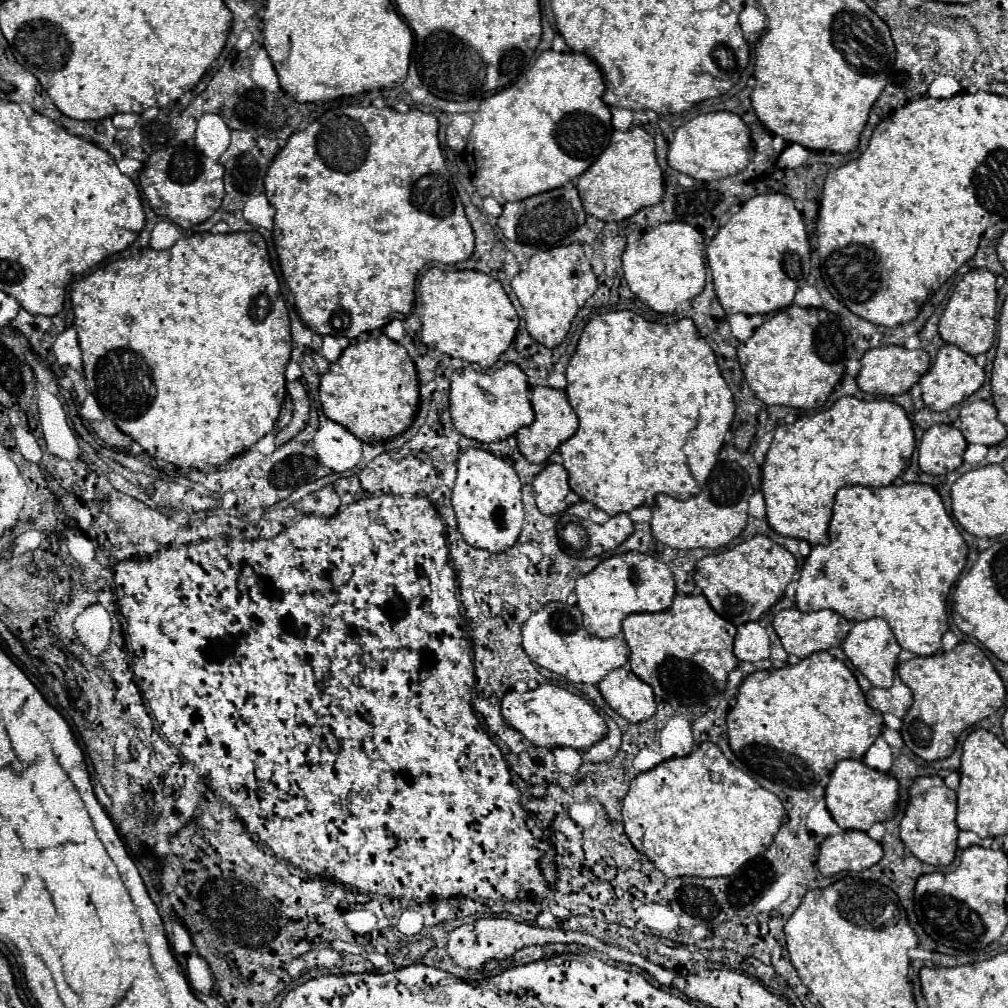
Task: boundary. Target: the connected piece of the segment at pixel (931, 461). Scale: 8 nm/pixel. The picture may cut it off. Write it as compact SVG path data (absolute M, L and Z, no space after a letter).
M936 424L926 434L918 448L918 462L924 472L948 474L960 466L966 450L962 432L948 424Z

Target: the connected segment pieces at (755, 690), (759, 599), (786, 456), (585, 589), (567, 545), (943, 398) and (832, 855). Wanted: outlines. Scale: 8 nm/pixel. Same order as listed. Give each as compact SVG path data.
M828 650L812 652L794 666L752 672L740 686L736 704L728 714L728 736L738 762L770 782L788 788L812 788L816 786L816 776L830 774L838 760L862 758L882 730L882 712L868 704L848 666Z
M758 534L726 552L704 556L695 568L694 580L710 606L724 620L738 626L748 620L760 620L764 610L784 594L796 574L796 568L798 562L786 548L772 542L766 534Z
M842 396L834 402L832 408L818 412L814 416L800 416L792 424L776 428L774 442L766 454L766 462L761 466L761 492L766 498L766 518L770 526L792 538L804 538L810 544L828 542L828 524L832 518L832 498L834 494L848 484L862 486L886 486L902 474L916 440L913 421L902 406L880 398L880 400L858 400L854 396Z
M620 552L604 558L592 572L576 580L578 606L584 614L584 626L598 638L614 638L622 632L622 620L636 612L668 610L676 596L676 580L670 568L644 552Z
M580 500L580 502L568 506L568 508L558 516L560 548L562 548L562 552L568 554L568 556L574 556L574 554L578 556L578 554L580 554L578 546L572 544L567 536L564 536L564 530L566 530L568 526L572 526L572 524L584 532L584 540L586 540L586 544L588 544L588 548L590 548L590 556L592 557L599 556L605 552L614 551L618 547L618 544L622 544L624 540L634 532L634 526L632 526L632 520L630 520L628 514L616 514L616 516L610 516L610 514L606 514L604 510L600 510L598 506L594 506L592 502Z
M944 344L935 355L930 370L920 378L924 404L936 412L944 412L950 406L962 402L966 396L974 394L982 386L982 382L984 382L984 370L974 362L974 356L962 352L954 344Z
M844 830L826 836L820 846L818 868L824 876L844 870L864 870L882 860L882 846L864 830Z

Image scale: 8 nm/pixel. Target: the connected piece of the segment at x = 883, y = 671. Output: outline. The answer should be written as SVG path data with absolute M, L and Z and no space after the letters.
M866 618L866 620L856 620L852 624L852 630L848 636L840 642L840 648L848 656L848 660L876 686L888 688L892 686L894 674L896 674L896 658L902 652L900 644L896 642L894 632L890 630L888 622L884 618Z

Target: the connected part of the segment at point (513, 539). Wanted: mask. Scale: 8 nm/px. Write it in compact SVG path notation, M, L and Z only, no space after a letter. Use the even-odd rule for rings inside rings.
M470 448L458 460L458 476L452 488L452 510L456 526L468 544L500 554L518 544L526 510L522 502L522 482L510 460L486 450Z

